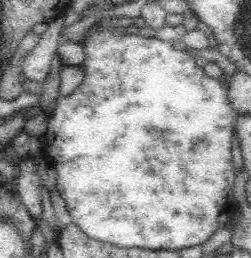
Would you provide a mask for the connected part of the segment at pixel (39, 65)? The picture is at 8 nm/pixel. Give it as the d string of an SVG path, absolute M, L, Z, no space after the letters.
M60 16L48 24L48 30L42 34L39 44L24 58L22 72L29 80L42 82L49 76L51 62L57 53L61 40L60 31L64 18Z

